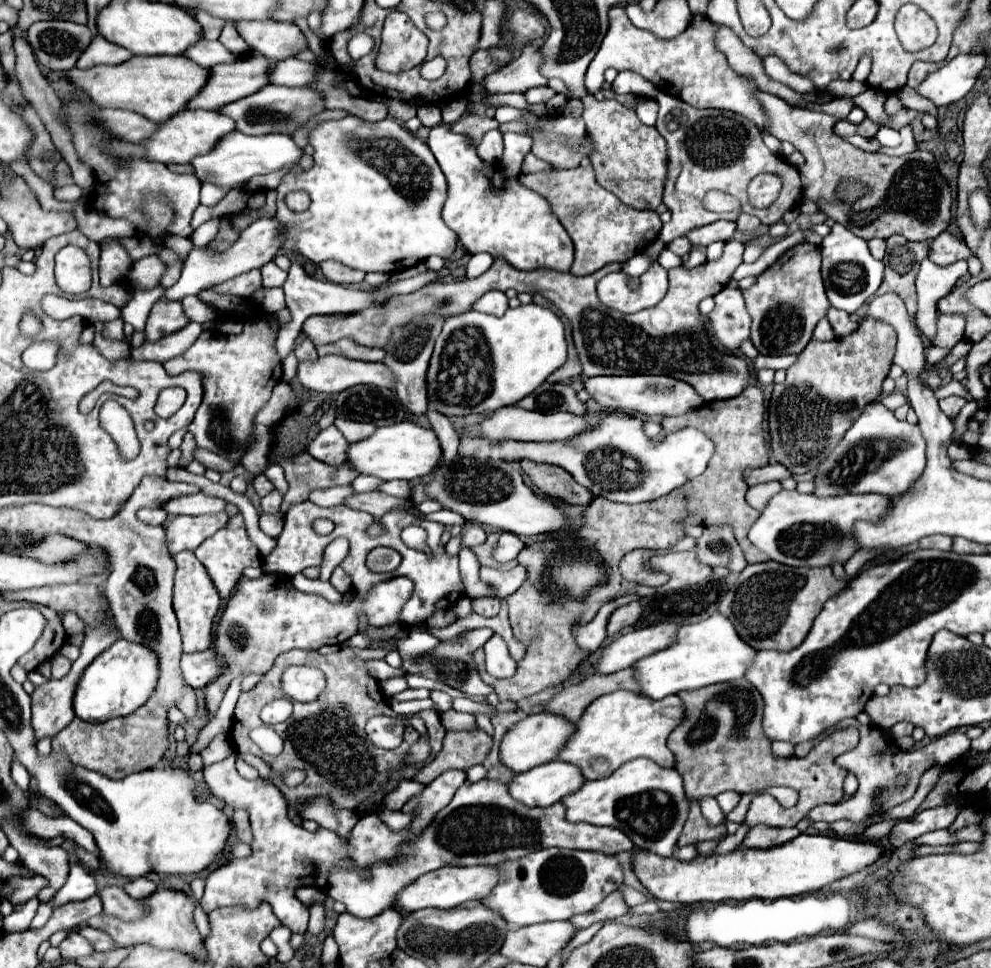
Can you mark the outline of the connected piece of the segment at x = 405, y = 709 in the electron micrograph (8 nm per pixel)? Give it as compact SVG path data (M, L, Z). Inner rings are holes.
M391 699L389 705L391 705L391 709L393 709L395 713L399 713L399 715L417 713L417 711L421 711L421 709L429 709L429 707L431 707L431 709L437 709L437 707L433 705L431 699L425 699L425 701L405 701L405 703L397 703L395 699Z

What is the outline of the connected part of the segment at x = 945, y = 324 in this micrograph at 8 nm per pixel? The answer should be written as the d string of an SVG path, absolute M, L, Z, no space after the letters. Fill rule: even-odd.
M939 313L939 331L935 337L937 347L953 347L963 339L963 333L965 333L963 317Z

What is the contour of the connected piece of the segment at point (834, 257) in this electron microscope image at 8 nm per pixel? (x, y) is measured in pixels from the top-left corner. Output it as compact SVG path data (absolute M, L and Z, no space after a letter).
M835 223L831 233L823 237L823 283L827 289L827 299L835 309L855 313L881 285L883 279L883 263L877 261L867 247L865 239L855 237L849 229Z

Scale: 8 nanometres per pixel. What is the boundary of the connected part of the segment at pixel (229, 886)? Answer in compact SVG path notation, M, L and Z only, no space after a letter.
M232 753L225 759L203 768L204 780L210 792L233 809L249 811L253 841L251 841L251 855L245 859L229 859L225 865L215 869L205 883L205 893L201 897L201 907L229 907L243 905L248 909L255 909L259 903L267 901L273 911L277 913L279 921L289 927L293 933L306 933L309 922L309 908L295 897L299 887L311 886L324 889L328 885L331 869L343 867L359 867L365 871L367 867L379 861L397 859L401 853L401 845L407 843L411 837L417 837L431 825L435 815L453 799L455 791L461 783L465 783L463 771L447 771L431 781L421 793L413 795L403 811L413 815L411 823L401 831L391 831L377 813L369 813L359 817L357 825L349 833L347 839L339 837L331 829L317 829L307 831L301 825L295 825L287 817L287 801L281 791L263 779L243 779L236 771L236 757Z

